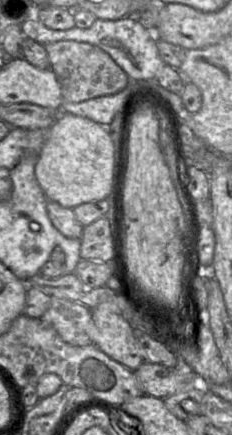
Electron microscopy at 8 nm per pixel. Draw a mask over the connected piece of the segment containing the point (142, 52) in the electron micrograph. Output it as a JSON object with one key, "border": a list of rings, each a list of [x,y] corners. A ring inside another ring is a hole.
{"border":[[[126,16],[116,20],[97,18],[90,28],[80,29],[75,26],[68,30],[50,29],[35,17],[31,17],[22,23],[21,29],[25,37],[42,45],[62,40],[74,40],[97,46],[108,53],[134,82],[156,82],[159,70],[166,64],[158,54],[158,39],[153,30],[146,28],[135,16]]]}

